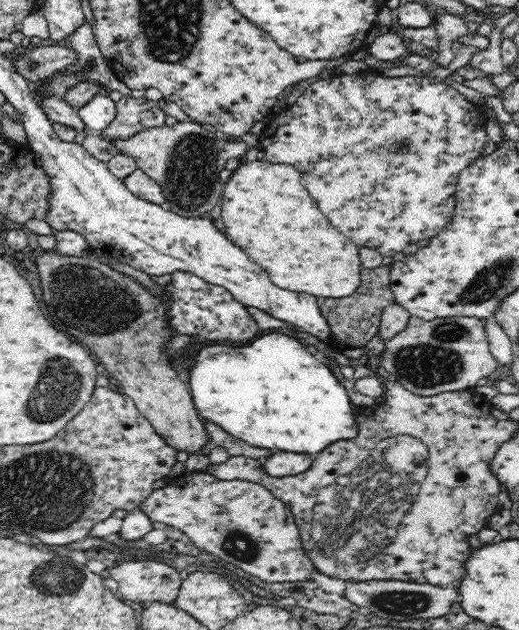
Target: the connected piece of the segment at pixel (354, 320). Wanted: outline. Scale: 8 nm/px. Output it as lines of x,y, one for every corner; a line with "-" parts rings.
381,265
376,269
363,268
361,275
360,286
357,288
357,293
353,292
351,295
343,298
318,298
320,302
320,308
324,316
327,318
329,327
332,329
332,335
338,339
340,346
350,347
364,347
368,341
377,333
377,329
380,328
380,319
382,311
396,303
391,286
390,286
390,271
391,267

